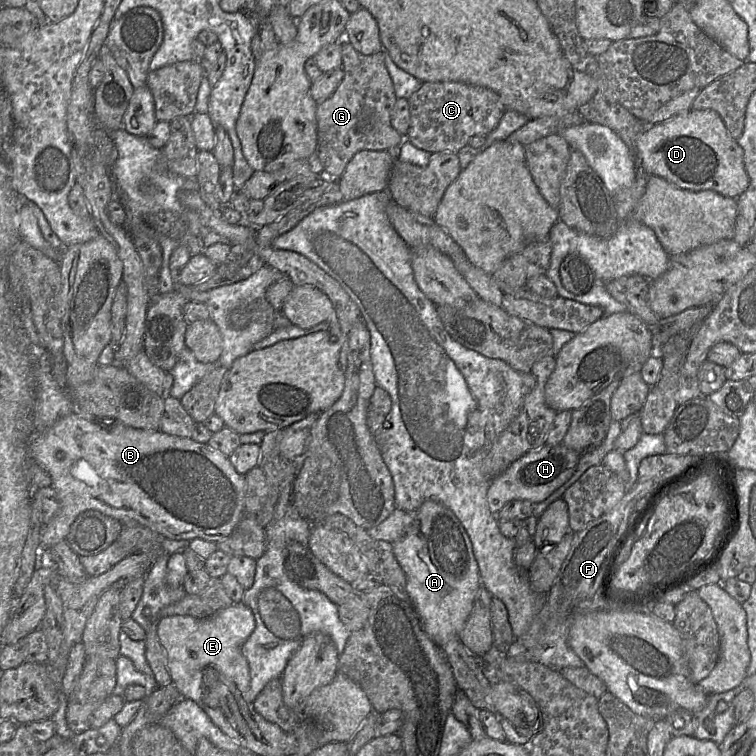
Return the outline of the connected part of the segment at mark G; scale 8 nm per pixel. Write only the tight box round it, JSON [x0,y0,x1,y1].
[317,42,404,179]

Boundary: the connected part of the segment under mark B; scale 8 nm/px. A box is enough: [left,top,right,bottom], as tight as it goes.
[29,413,246,562]

